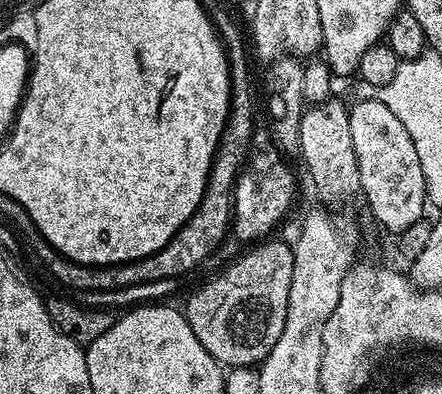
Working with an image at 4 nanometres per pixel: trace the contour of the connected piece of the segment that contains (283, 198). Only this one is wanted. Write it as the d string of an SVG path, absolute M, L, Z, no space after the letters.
M271 150L260 151L256 156L253 154L236 176L234 214L230 231L244 243L263 240L267 236L264 234L291 209L292 198L296 195L296 179L288 168L289 160L279 150Z

